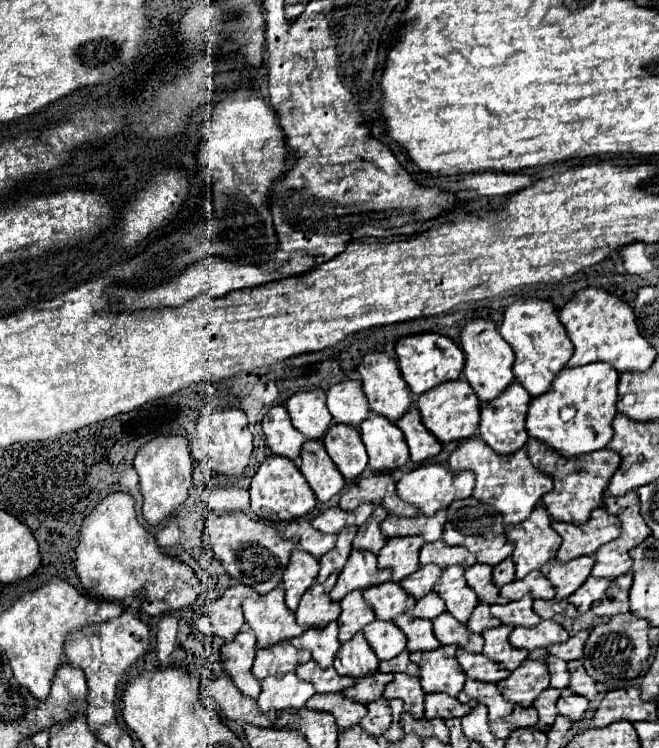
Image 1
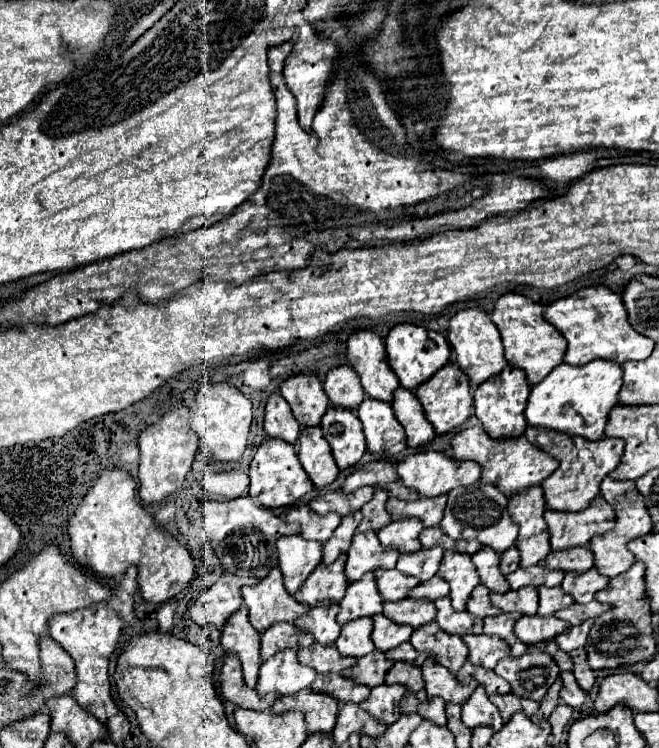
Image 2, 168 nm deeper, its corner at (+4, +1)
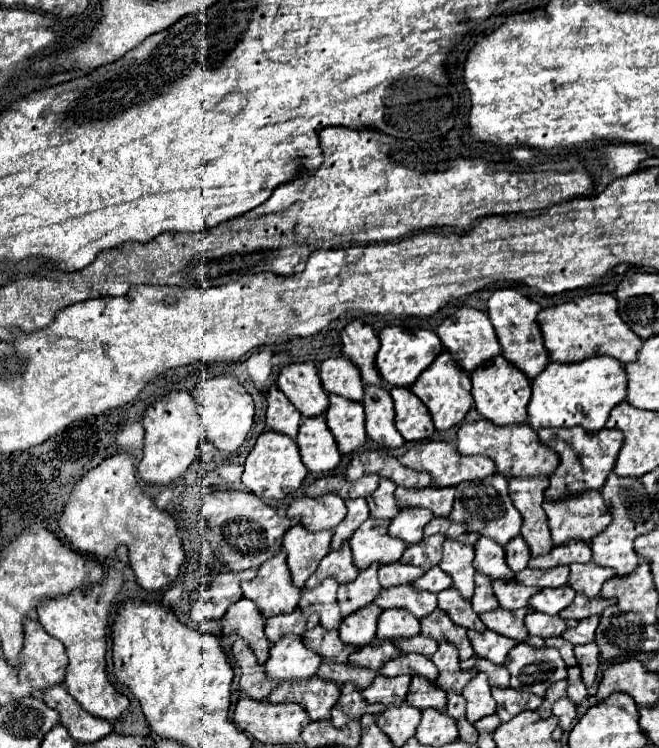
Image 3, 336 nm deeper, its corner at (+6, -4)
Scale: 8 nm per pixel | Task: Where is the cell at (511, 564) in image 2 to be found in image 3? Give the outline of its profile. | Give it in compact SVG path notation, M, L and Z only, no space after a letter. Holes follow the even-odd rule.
M516 535L512 541L508 541L508 545L506 545L504 549L506 549L508 567L510 567L514 573L522 571L522 569L528 565L528 561L530 561L528 545L526 545L526 541L524 541L520 535Z

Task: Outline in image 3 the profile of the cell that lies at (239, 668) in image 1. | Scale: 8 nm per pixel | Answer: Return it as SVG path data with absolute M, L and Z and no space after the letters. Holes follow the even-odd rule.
M240 599L236 605L232 605L232 609L228 609L228 613L222 617L222 631L244 637L260 663L268 659L270 645L264 637L264 617L260 617L260 609L256 609L252 601Z

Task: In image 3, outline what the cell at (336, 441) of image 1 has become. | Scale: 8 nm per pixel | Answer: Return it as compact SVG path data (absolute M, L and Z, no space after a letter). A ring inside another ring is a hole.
M330 397L326 421L342 455L348 455L364 445L366 429L362 403L344 401L344 397Z

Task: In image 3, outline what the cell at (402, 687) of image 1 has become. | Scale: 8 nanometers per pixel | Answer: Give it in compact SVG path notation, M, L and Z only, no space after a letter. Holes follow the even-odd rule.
M402 653L392 661L384 663L384 669L380 669L380 675L384 677L396 677L396 675L424 675L430 681L436 681L436 665L418 653Z

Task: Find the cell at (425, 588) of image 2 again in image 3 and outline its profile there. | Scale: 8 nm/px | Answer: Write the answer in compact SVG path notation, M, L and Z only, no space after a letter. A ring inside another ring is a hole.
M436 565L436 567L428 569L422 577L418 577L412 585L416 589L426 589L430 593L440 593L440 591L444 591L444 589L448 589L452 585L452 579Z

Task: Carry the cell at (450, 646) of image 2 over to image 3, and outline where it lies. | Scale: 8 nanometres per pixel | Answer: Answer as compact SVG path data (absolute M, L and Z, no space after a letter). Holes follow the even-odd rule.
M436 607L432 613L428 613L428 617L424 617L424 621L420 621L420 625L422 625L422 635L434 637L436 641L440 639L452 641L460 651L460 659L470 659L474 655L466 629L460 629L456 623L452 623L442 609Z

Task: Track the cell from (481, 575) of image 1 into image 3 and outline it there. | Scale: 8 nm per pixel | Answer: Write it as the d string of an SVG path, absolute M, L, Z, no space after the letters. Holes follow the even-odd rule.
M480 537L474 545L476 557L474 557L474 567L476 571L488 575L490 579L500 579L500 577L514 577L514 573L506 565L504 557L504 547L496 545L496 541L488 537Z

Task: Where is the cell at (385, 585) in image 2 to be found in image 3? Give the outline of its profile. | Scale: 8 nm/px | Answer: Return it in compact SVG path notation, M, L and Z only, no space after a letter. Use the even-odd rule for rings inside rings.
M396 561L392 565L382 565L378 571L378 579L380 579L380 585L388 589L394 585L408 585L422 573L424 571L416 569L416 565L404 565L404 563Z

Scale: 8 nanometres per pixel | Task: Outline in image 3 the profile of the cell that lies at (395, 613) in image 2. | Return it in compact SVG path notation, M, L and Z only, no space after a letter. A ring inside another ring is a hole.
M412 585L382 589L380 597L374 601L382 609L408 609L418 619L428 615L436 609L436 595L434 593L420 593L420 589L412 589Z

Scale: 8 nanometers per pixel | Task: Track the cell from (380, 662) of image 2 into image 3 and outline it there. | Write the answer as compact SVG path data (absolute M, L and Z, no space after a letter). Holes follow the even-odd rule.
M374 637L372 645L364 645L364 649L358 649L356 653L352 653L352 657L348 657L348 661L354 665L364 665L364 667L378 671L382 667L382 663L386 663L398 655L400 655L400 651L394 647L392 641L380 641L378 637Z

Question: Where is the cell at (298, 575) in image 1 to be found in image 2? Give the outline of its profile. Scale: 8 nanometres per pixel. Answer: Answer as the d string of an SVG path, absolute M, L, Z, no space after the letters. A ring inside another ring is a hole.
M292 534L278 538L276 546L280 556L280 570L284 574L284 586L290 594L296 594L296 588L300 588L302 582L322 562L322 544Z

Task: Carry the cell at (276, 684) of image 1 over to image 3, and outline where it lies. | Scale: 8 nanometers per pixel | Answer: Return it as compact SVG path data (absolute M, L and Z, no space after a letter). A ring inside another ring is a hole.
M280 637L270 649L266 661L266 673L270 679L278 681L300 681L316 675L322 657L308 649L302 637Z

